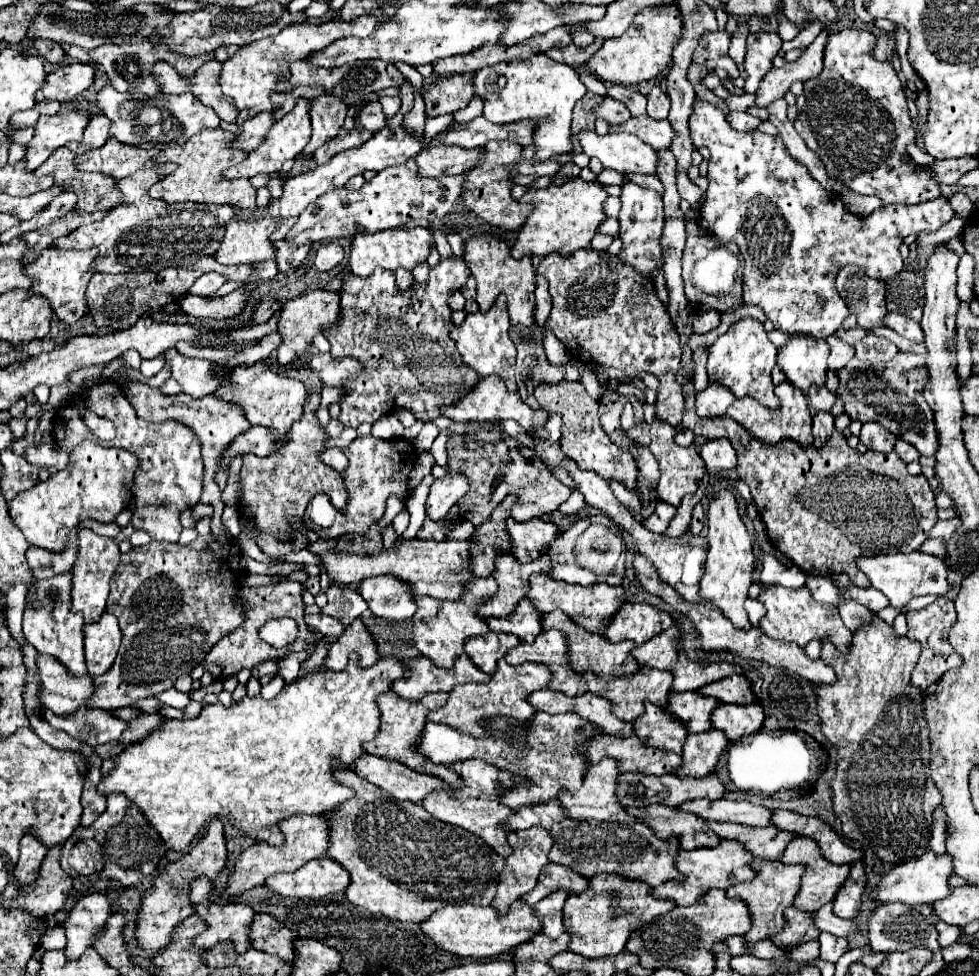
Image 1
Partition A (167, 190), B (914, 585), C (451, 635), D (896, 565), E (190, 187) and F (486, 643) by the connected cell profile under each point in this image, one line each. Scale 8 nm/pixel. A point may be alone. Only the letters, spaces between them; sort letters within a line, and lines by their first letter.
A E
B D
C
F

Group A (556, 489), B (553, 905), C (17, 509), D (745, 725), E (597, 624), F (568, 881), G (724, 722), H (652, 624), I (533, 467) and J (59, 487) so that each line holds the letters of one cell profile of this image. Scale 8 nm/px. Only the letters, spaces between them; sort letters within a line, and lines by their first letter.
A I
B
C J
D G
E
F
H

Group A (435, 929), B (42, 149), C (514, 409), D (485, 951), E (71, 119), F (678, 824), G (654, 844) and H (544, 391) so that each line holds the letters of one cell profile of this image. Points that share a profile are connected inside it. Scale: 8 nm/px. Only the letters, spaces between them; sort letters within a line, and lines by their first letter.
A D
B E
C
F
G
H

